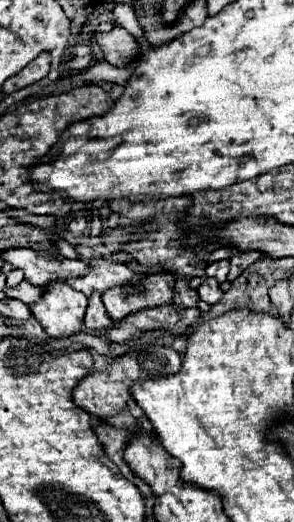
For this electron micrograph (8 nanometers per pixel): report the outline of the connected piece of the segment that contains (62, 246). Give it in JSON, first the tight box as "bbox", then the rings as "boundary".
{"bbox":[55,236,78,259],"boundary":[[[56,236],[55,243],[58,253],[68,259],[78,259],[78,254],[74,247],[59,236]]]}

